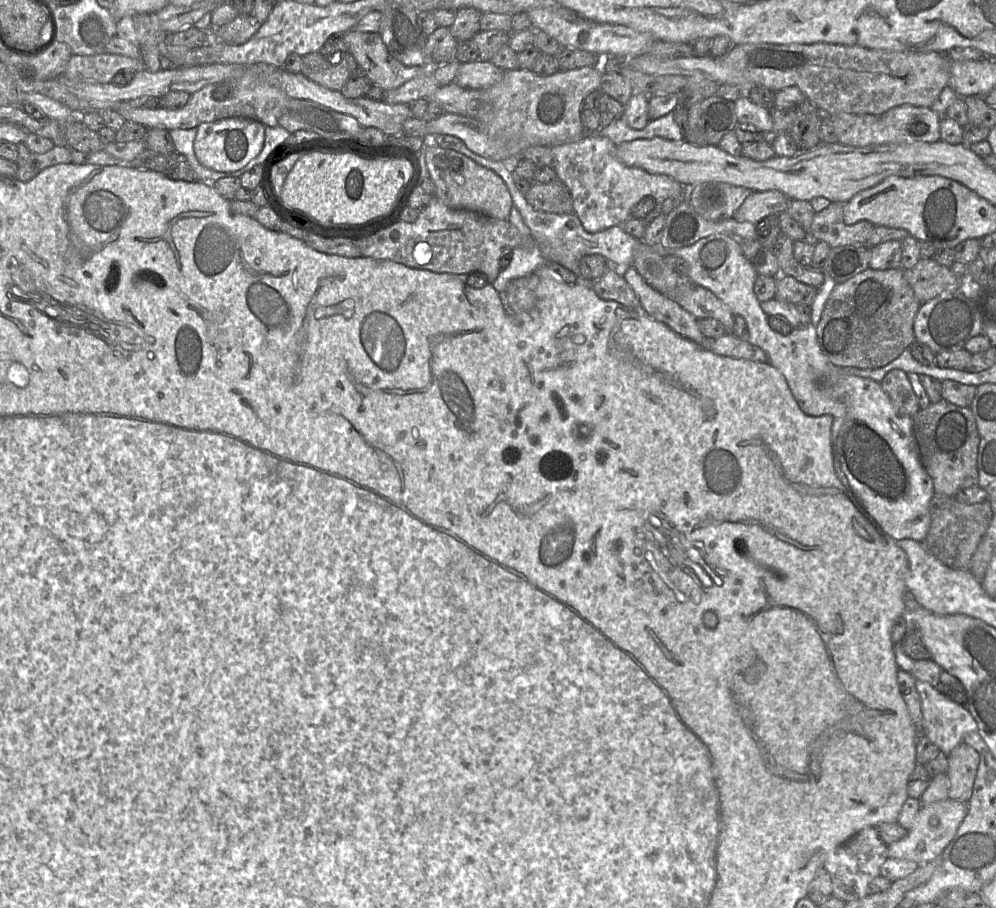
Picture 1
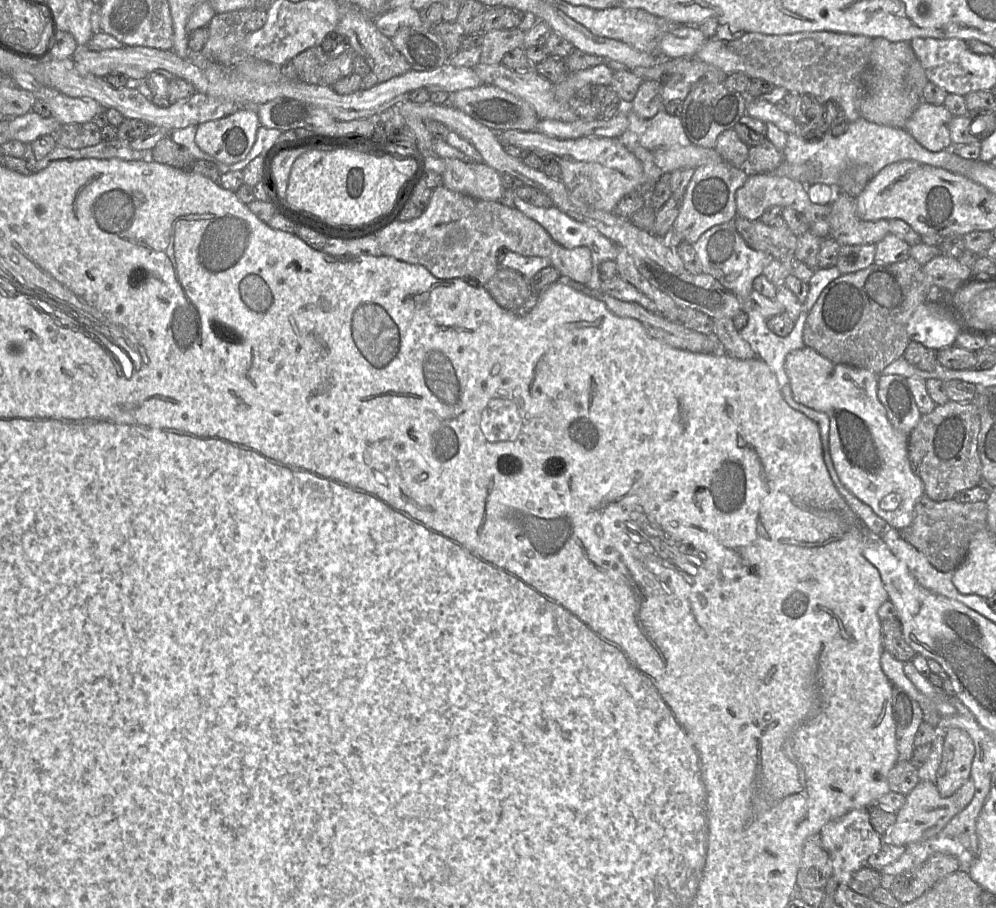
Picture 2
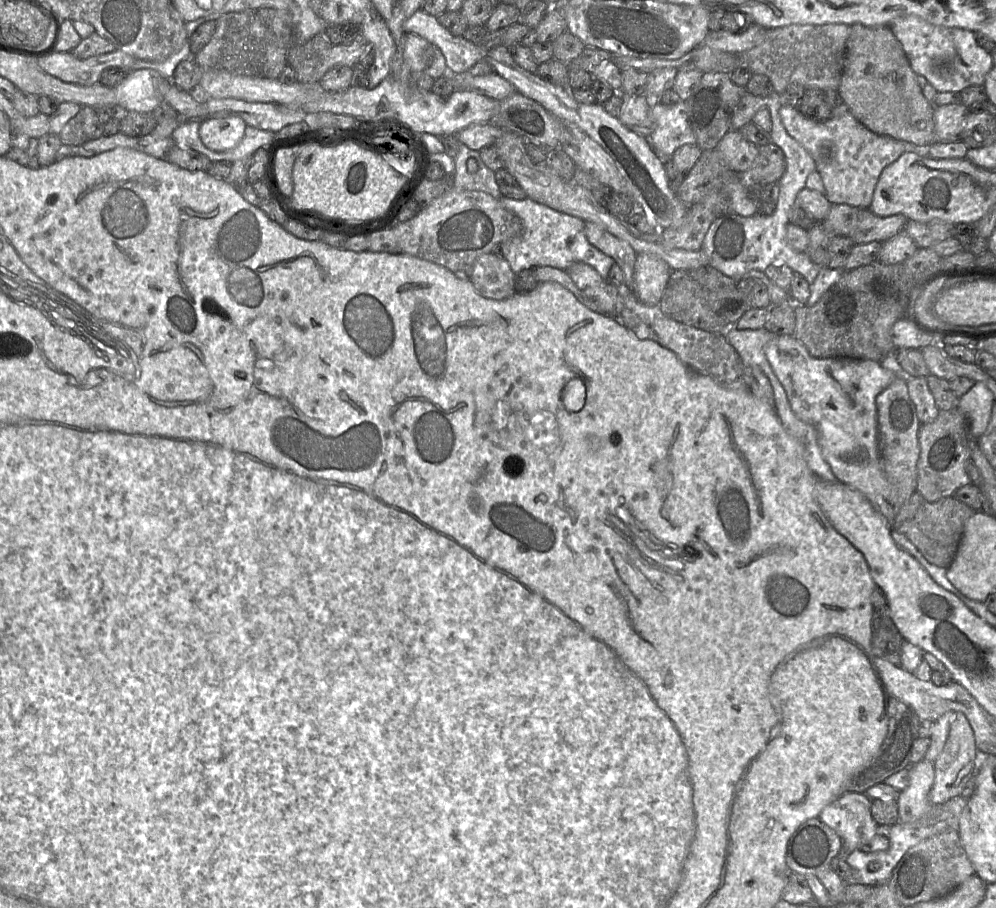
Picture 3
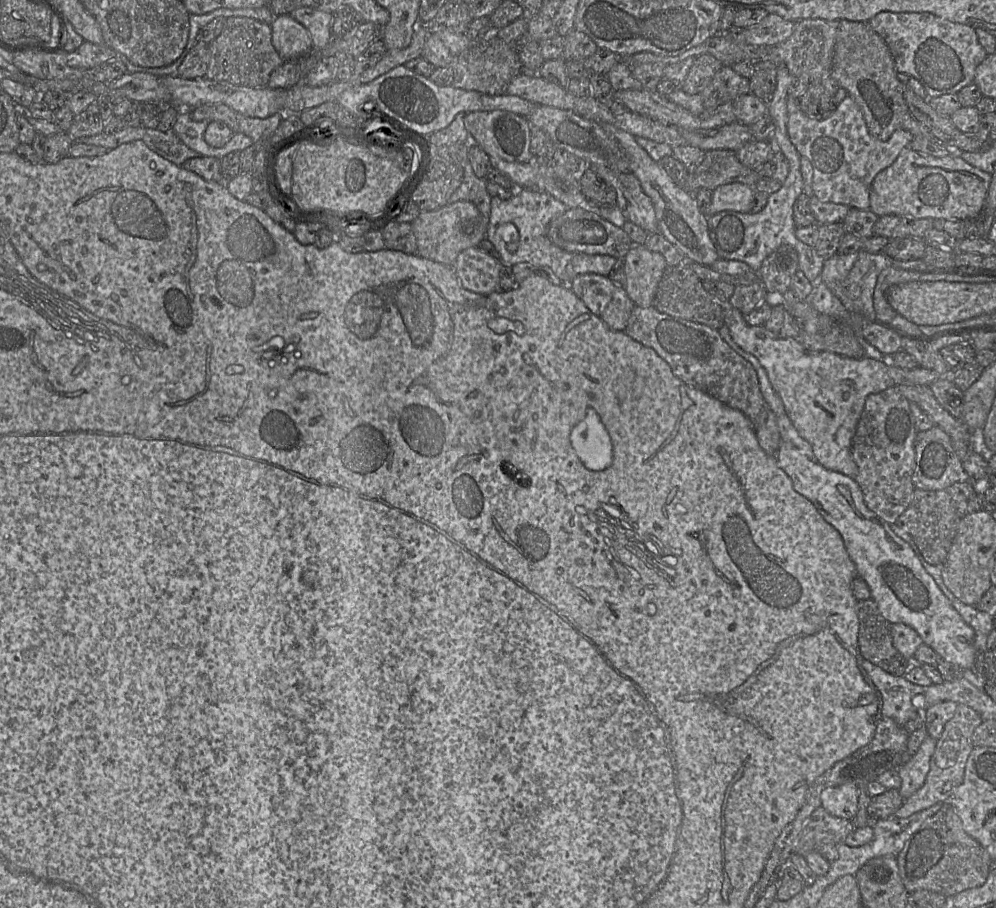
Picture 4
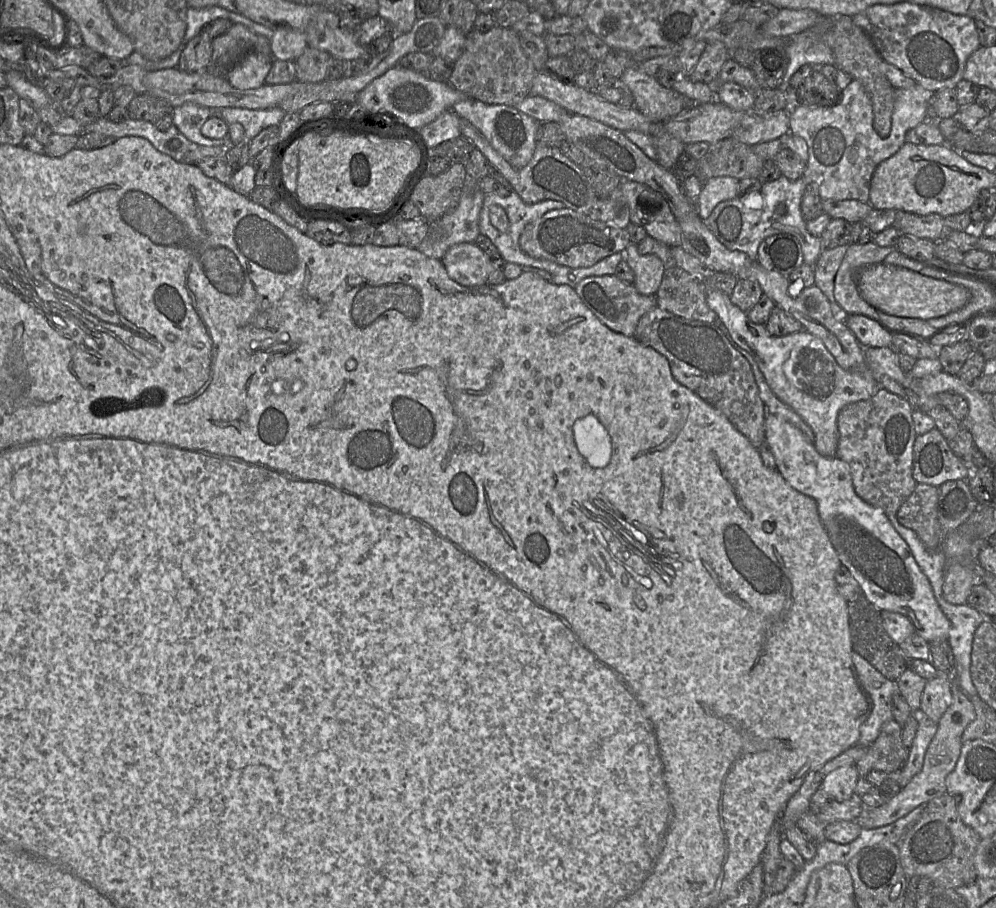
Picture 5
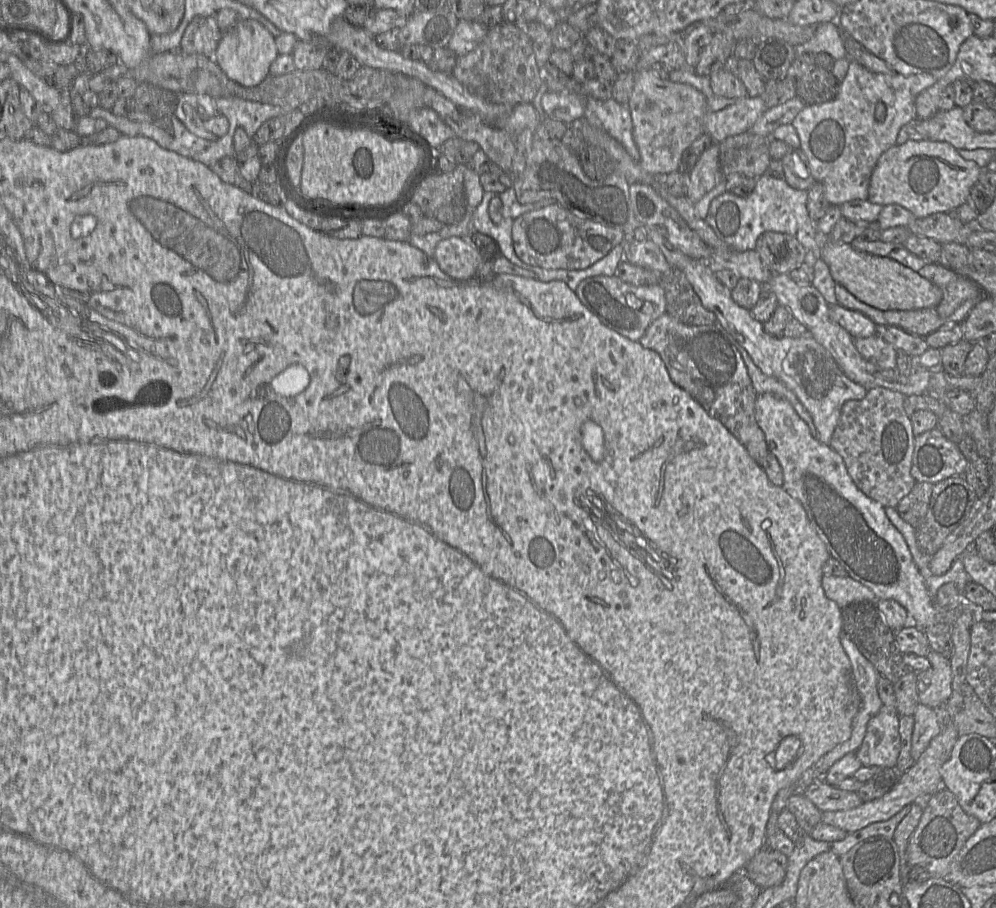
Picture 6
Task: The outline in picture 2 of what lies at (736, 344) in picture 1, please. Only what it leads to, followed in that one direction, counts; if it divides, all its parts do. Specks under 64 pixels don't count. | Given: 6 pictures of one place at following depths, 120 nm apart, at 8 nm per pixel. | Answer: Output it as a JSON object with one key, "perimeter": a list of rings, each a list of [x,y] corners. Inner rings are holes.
{"perimeter":[[[560,277],[557,283],[566,284],[587,296],[600,300],[605,304],[609,311],[611,311],[614,315],[618,317],[632,318],[639,321],[644,326],[650,337],[655,338],[661,341],[662,343],[668,344],[671,347],[694,353],[710,353],[713,355],[727,354],[723,344],[720,342],[717,336],[715,336],[714,333],[710,335],[705,335],[702,333],[695,332],[691,329],[687,329],[682,324],[670,321],[661,316],[659,313],[650,312],[635,303],[618,300],[608,294],[603,293],[601,290],[591,289],[583,284],[570,280],[569,278]]]}

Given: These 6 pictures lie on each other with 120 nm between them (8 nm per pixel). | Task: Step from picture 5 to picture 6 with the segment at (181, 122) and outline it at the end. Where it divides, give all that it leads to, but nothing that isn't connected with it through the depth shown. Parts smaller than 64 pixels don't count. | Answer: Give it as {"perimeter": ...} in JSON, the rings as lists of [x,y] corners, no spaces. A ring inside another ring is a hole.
{"perimeter":[[[194,91],[179,93],[174,115],[192,134],[211,141],[219,139],[204,128],[204,122],[217,114],[219,113],[216,109],[216,99],[211,96]]]}

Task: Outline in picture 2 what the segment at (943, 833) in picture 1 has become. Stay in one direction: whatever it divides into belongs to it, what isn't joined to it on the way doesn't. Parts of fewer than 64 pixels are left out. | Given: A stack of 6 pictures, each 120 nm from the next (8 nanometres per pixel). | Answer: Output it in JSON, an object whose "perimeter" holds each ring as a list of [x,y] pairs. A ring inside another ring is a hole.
{"perimeter":[[[971,778],[949,797],[942,797],[934,782],[920,781],[906,796],[906,802],[898,811],[895,824],[883,836],[883,843],[906,847],[908,844],[935,837],[954,816],[970,804],[974,793],[975,786]]]}

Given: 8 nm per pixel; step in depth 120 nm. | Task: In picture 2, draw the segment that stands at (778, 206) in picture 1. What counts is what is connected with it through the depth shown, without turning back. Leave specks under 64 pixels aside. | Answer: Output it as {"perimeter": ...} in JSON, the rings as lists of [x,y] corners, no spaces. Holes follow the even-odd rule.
{"perimeter":[[[750,174],[745,184],[736,192],[737,216],[748,220],[760,220],[764,211],[773,206],[789,207],[802,213],[811,203],[806,185],[773,174]]]}

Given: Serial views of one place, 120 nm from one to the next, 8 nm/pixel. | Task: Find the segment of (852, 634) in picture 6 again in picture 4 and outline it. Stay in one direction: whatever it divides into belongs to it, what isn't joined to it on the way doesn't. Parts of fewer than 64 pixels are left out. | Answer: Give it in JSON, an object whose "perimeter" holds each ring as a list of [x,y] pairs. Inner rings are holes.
{"perimeter":[[[873,599],[858,600],[858,645],[861,655],[893,676],[903,676],[911,666],[919,666],[915,658],[906,659],[893,645],[891,624],[880,613]]]}

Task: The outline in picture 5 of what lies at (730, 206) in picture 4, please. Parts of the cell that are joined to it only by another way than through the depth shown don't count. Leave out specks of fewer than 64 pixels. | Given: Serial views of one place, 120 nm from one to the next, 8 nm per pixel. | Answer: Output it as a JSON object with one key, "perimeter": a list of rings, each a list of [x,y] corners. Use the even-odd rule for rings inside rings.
{"perimeter":[[[717,177],[705,181],[697,202],[698,216],[706,220],[720,202],[737,198],[738,183],[739,180],[731,177]]]}

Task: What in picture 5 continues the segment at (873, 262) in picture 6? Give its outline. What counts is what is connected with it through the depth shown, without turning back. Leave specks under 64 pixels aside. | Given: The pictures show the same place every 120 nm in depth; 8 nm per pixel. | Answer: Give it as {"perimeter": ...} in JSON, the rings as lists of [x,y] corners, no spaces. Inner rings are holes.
{"perimeter":[[[884,262],[855,272],[860,296],[871,306],[888,315],[929,320],[963,308],[970,299],[969,291],[960,285],[923,276]]]}

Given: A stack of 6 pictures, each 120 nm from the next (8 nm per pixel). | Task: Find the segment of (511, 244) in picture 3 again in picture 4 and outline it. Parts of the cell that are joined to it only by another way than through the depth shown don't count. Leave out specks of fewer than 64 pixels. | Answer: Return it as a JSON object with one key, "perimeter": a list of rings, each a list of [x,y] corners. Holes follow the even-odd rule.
{"perimeter":[[[514,188],[514,195],[508,200],[498,196],[491,198],[491,211],[486,230],[486,238],[499,253],[499,261],[503,266],[512,267],[515,264],[527,262],[538,266],[549,267],[563,284],[569,284],[580,274],[599,274],[608,276],[617,259],[609,255],[587,255],[584,253],[567,252],[554,245],[548,238],[550,222],[561,216],[568,208],[559,200],[546,192],[535,189]],[[513,223],[519,233],[519,246],[515,252],[510,252],[507,243],[502,238],[502,225]]]}

